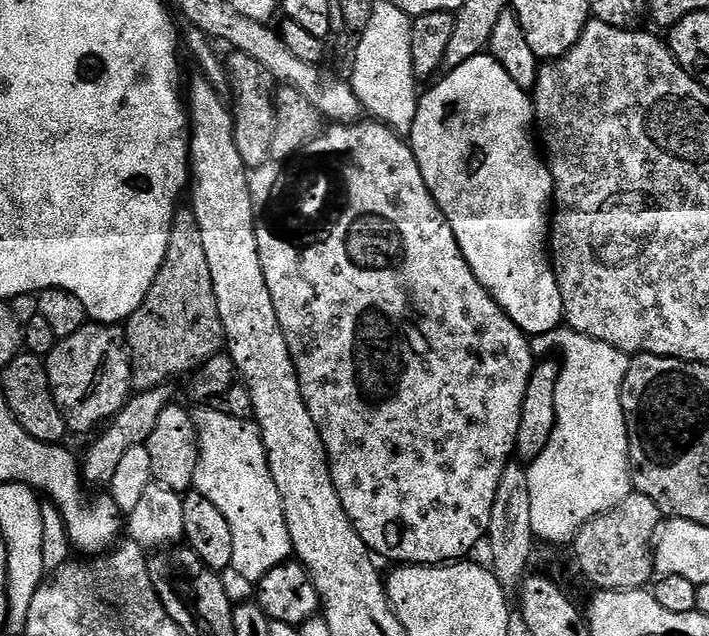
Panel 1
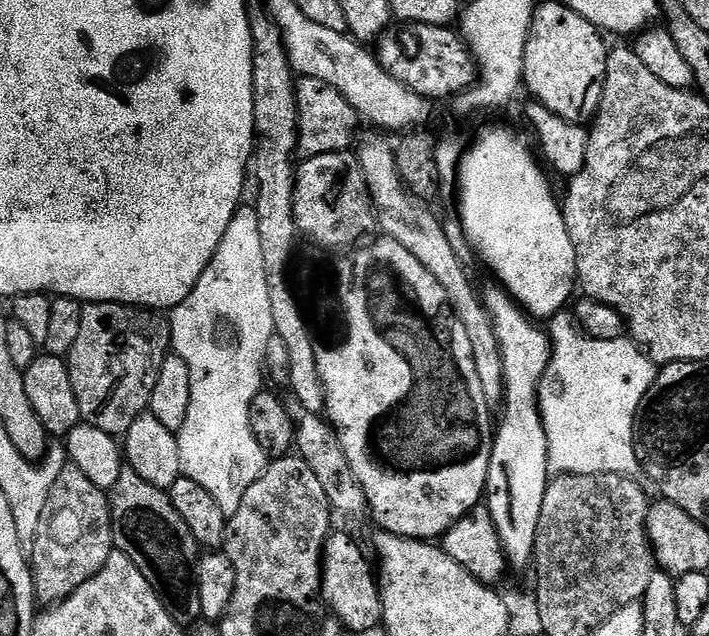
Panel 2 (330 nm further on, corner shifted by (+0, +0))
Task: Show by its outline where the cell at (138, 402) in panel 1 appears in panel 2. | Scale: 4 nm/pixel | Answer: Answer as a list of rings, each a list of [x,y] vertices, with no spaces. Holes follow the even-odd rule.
[[[66,466],[46,498],[38,534],[30,545],[32,585],[41,605],[61,604],[78,586],[90,582],[106,566],[114,551],[112,542],[112,506],[105,489],[94,486],[82,470]]]

